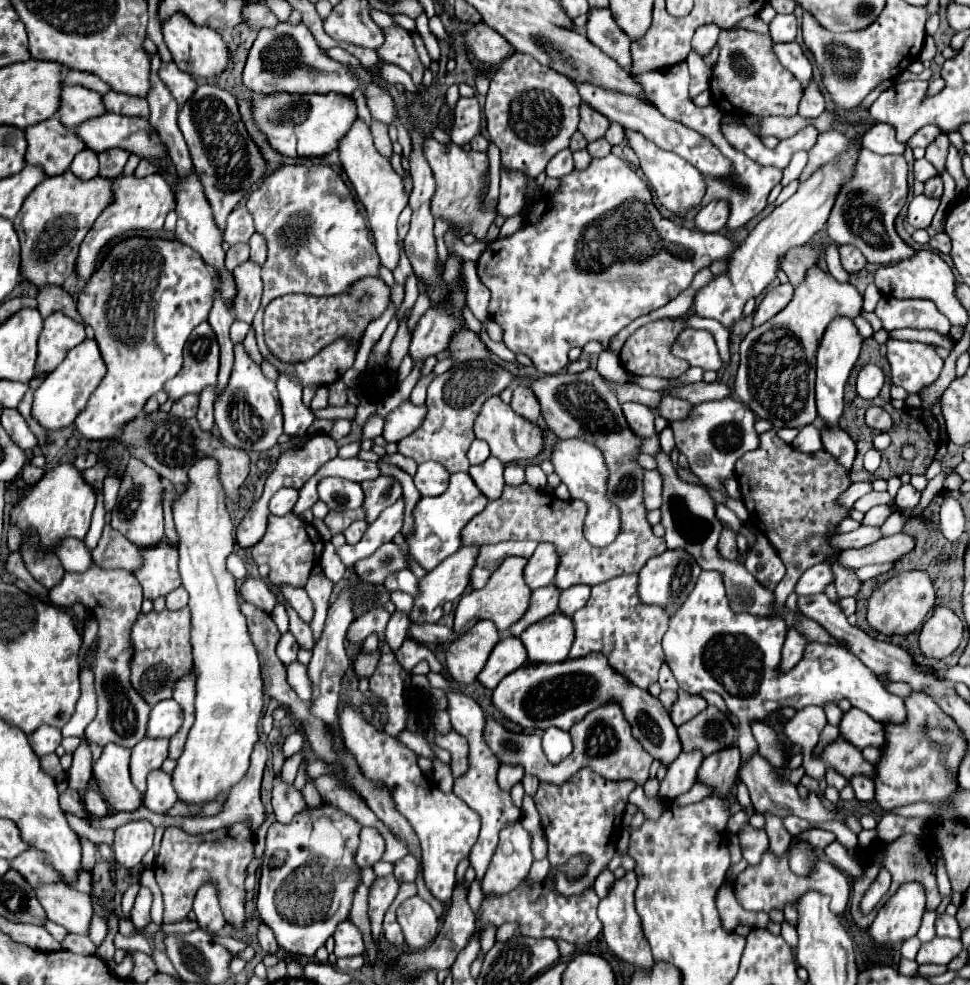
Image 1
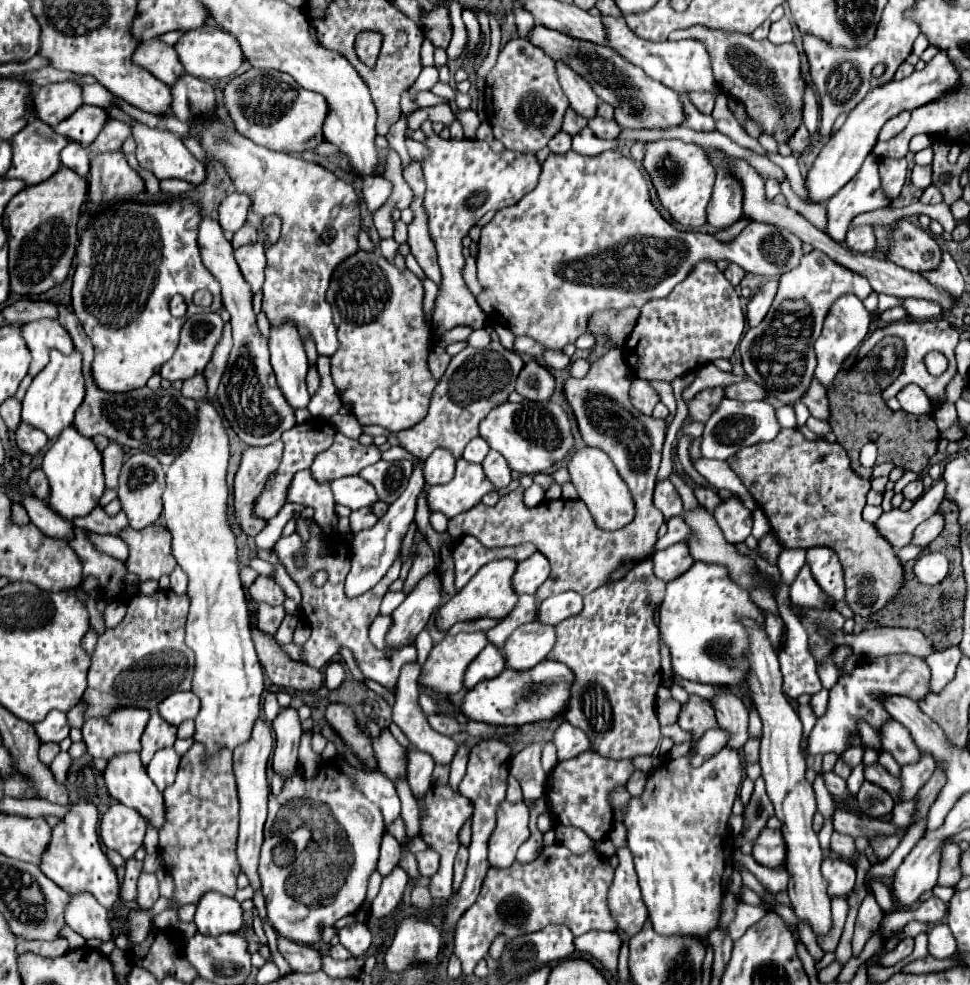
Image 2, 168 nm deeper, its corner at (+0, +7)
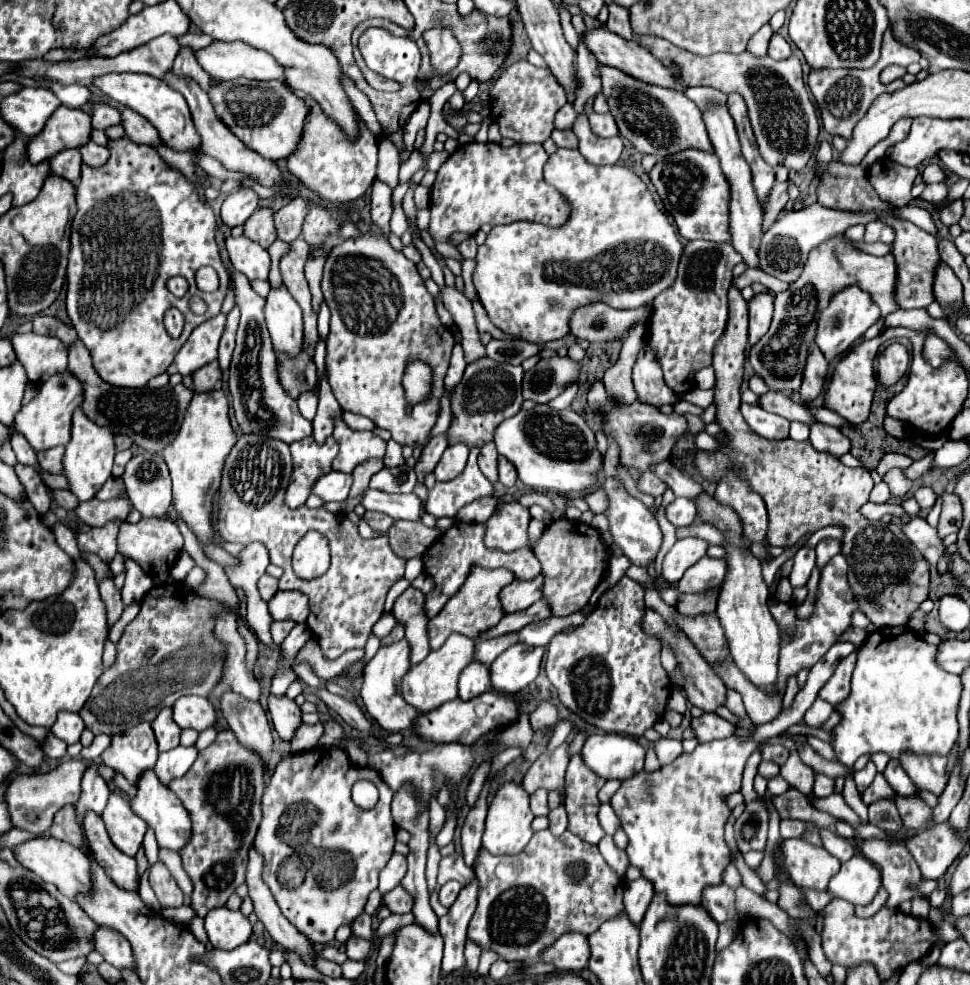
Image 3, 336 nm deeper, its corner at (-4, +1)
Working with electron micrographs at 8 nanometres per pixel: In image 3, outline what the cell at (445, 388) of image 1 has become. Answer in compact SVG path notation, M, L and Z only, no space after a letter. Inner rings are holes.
M488 357L476 361L476 363L470 363L464 371L464 377L462 377L462 383L456 387L454 391L454 399L452 399L452 425L450 425L450 445L454 443L466 443L470 449L474 445L486 445L494 439L494 431L496 427L508 419L508 417L514 417L520 407L522 407L522 375L524 375L524 369L522 367L514 367L510 363L496 363L496 361L490 361Z

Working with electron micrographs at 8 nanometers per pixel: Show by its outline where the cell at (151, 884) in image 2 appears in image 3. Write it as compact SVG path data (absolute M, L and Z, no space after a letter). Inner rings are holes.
M156 861L154 865L150 865L150 885L164 909L166 907L182 907L184 895L162 861Z

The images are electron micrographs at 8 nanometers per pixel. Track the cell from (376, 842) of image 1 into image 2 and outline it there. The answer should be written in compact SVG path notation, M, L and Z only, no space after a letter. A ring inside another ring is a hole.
M384 833L384 837L382 837L382 845L380 845L378 871L380 871L382 875L388 875L388 873L396 867L400 855L402 855L402 847L400 847L400 843L398 843L390 833Z

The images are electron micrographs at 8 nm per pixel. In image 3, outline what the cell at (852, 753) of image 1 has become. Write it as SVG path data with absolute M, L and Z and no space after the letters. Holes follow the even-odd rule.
M896 795L894 803L900 811L900 817L902 817L906 829L910 829L910 831L930 829L932 809L922 799L918 799L918 797L898 797Z

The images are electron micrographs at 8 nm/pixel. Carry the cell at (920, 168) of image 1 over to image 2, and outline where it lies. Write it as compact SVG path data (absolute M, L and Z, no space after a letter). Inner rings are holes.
M914 165L910 179L912 179L912 183L914 183L918 189L926 189L926 187L932 183L932 167L930 167L930 165L926 165L926 167Z

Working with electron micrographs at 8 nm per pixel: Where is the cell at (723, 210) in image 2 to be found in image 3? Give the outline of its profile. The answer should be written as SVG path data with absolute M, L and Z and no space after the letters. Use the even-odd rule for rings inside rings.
M708 103L706 111L704 111L704 123L710 135L710 141L714 145L714 151L722 163L722 171L726 175L726 179L730 179L730 191L732 191L732 201L730 201L730 233L732 233L732 245L734 249L744 257L744 263L748 267L760 269L760 259L758 259L758 249L764 237L764 229L762 229L762 207L756 199L754 187L752 187L752 175L750 175L750 167L746 163L746 159L740 153L740 141L736 135L736 127L734 127L734 119L728 113L728 105L718 105L718 103Z

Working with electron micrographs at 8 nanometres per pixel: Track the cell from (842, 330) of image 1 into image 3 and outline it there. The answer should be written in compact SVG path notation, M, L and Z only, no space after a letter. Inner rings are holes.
M856 285L844 287L844 289L840 289L840 291L836 291L832 295L830 305L818 317L816 343L822 349L824 357L828 361L832 361L836 355L848 351L854 345L854 341L858 341L868 327L872 327L874 323L878 323L878 319L880 319L880 309L872 301L872 297L870 297L868 291L864 291L864 289L856 287Z

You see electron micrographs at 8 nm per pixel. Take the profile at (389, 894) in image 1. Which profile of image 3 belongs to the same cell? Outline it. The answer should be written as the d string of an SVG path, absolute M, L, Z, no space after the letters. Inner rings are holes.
M400 885L396 889L392 889L390 893L384 895L384 905L394 911L394 913L410 913L412 911L412 905L414 905L414 899L410 893L406 893Z

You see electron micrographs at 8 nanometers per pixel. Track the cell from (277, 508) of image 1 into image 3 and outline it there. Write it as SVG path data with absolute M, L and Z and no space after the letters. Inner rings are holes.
M330 471L316 481L312 493L322 497L324 501L344 501L348 497L350 487L352 487L352 473Z

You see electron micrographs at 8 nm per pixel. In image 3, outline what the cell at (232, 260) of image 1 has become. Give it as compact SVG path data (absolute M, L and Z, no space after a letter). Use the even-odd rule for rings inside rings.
M264 207L252 213L252 217L244 223L244 235L260 243L264 249L268 249L278 237L274 227L274 209Z

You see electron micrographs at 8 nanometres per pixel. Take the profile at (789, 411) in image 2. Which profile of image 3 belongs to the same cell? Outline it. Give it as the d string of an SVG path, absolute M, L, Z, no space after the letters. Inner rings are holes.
M794 421L794 423L790 425L790 437L792 437L792 439L804 441L804 439L808 439L808 435L810 435L810 427L808 427L808 425L802 425L800 421Z

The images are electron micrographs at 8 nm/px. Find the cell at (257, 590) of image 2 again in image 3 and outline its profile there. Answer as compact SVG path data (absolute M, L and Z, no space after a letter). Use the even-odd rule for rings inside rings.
M278 591L272 601L268 601L270 615L274 619L290 619L296 623L304 623L310 615L308 597L300 591Z

